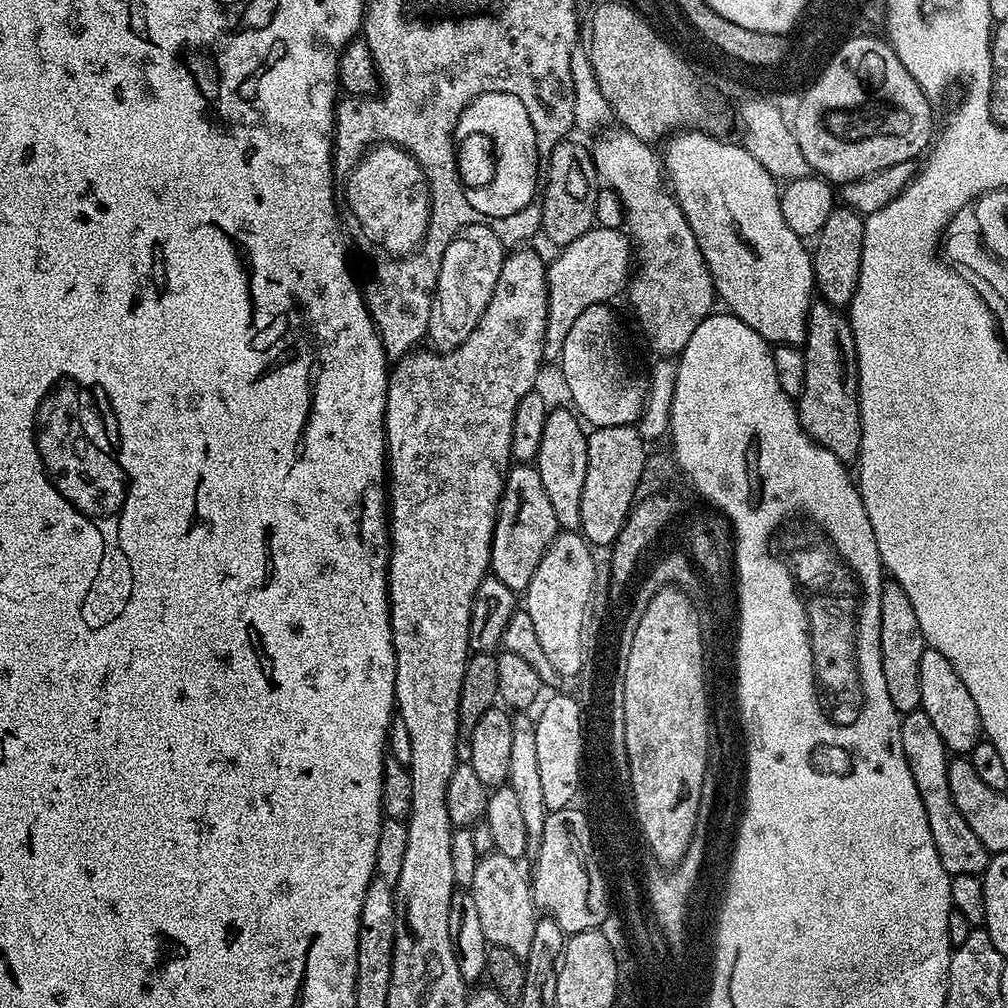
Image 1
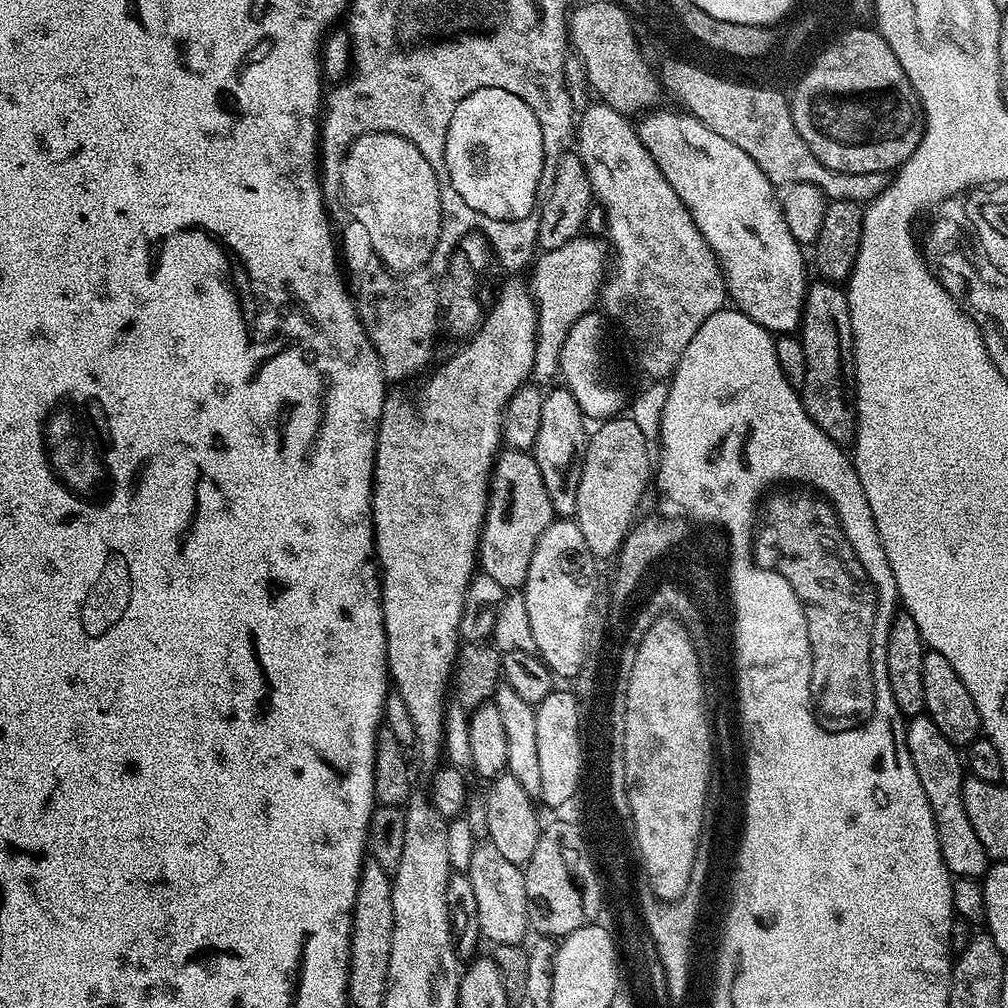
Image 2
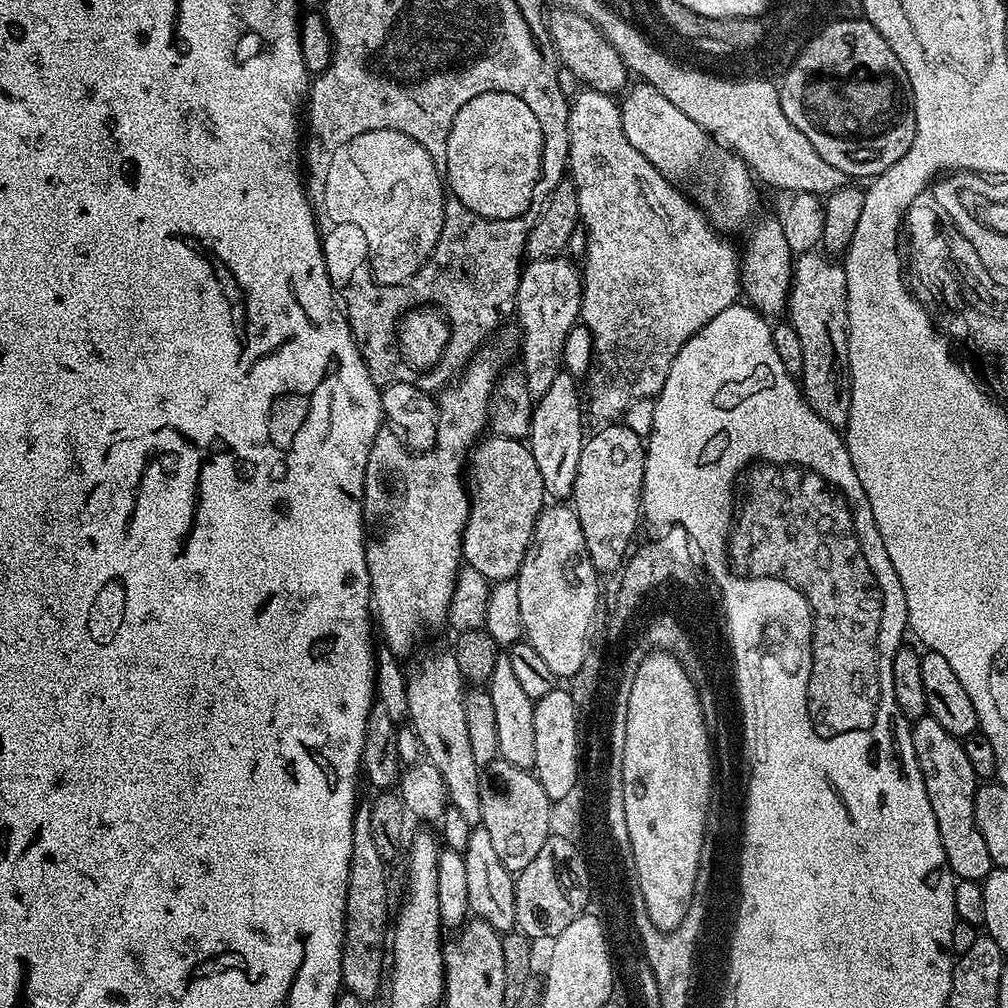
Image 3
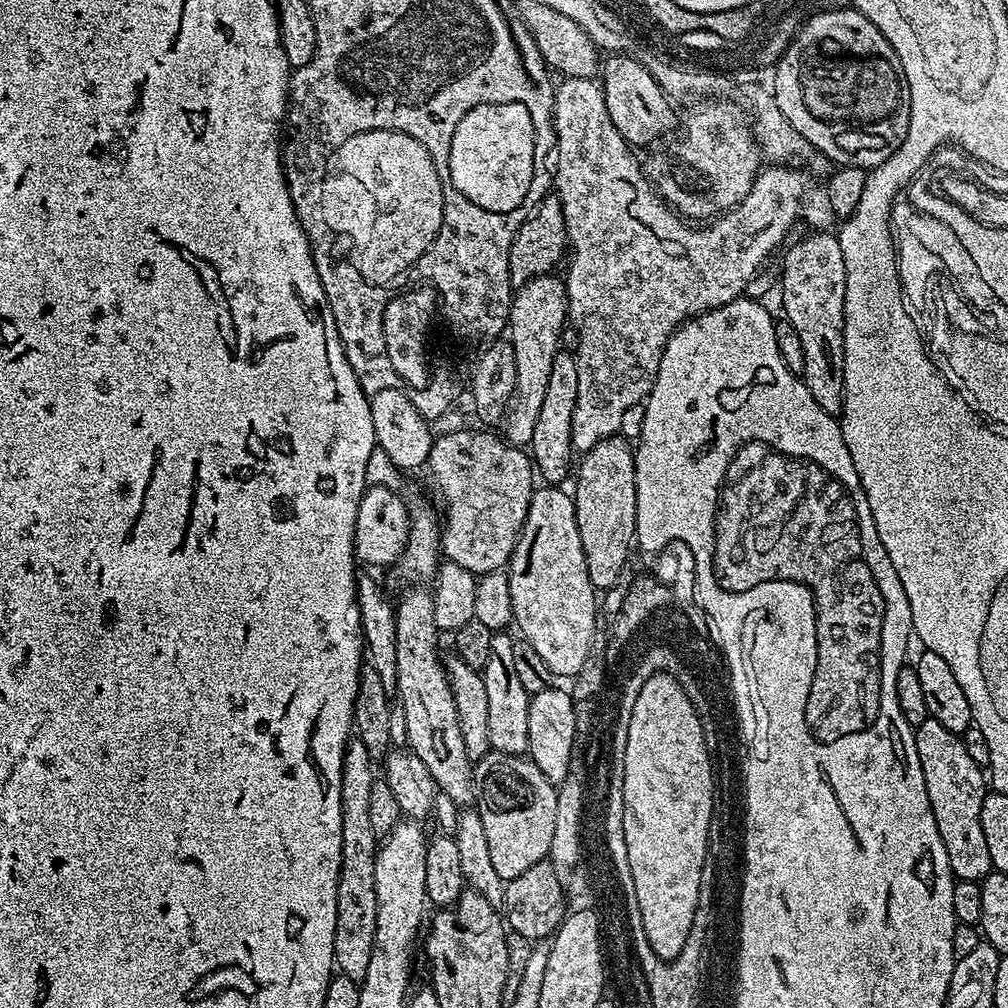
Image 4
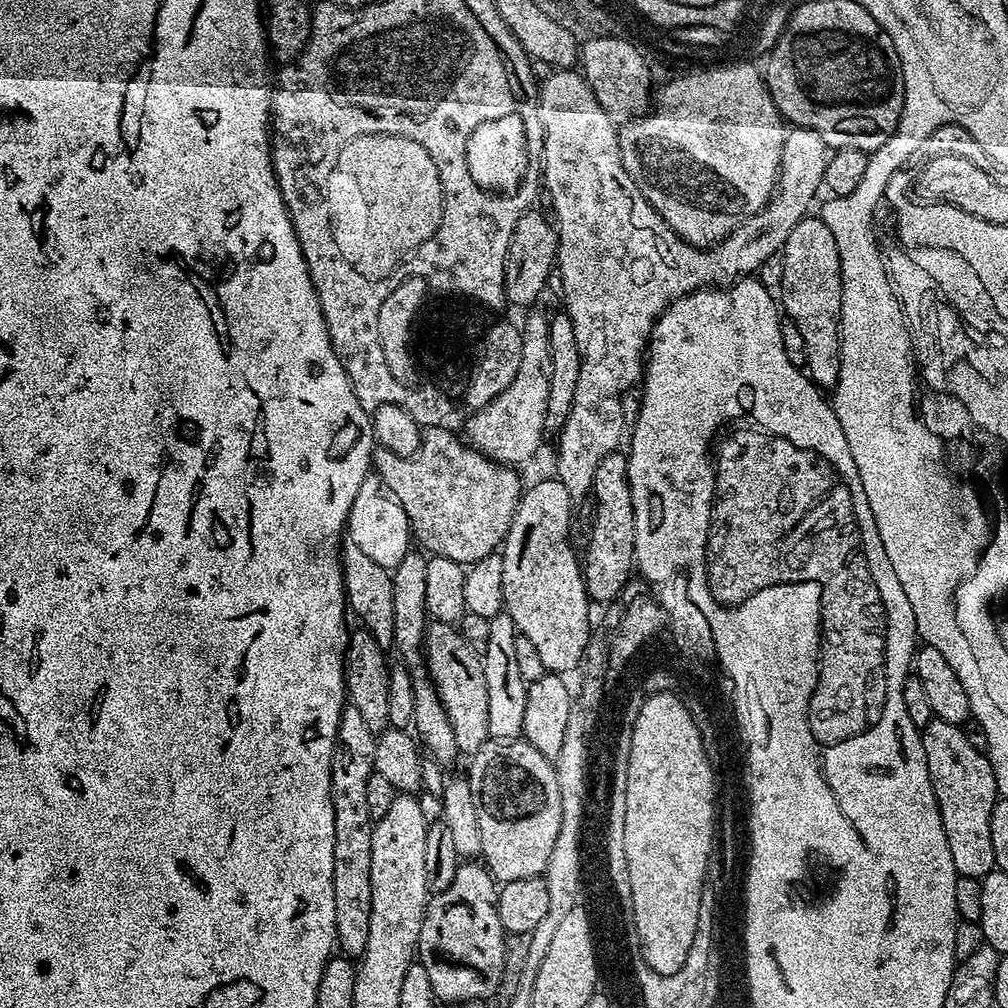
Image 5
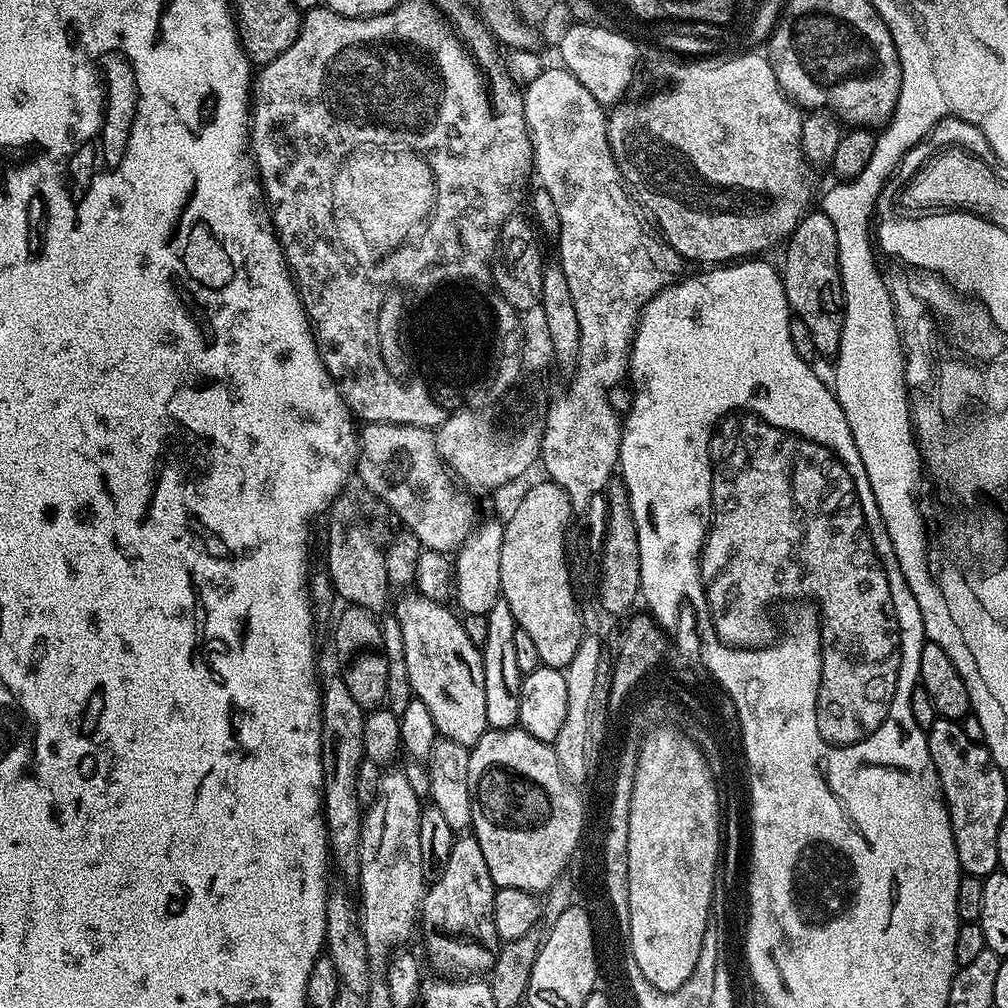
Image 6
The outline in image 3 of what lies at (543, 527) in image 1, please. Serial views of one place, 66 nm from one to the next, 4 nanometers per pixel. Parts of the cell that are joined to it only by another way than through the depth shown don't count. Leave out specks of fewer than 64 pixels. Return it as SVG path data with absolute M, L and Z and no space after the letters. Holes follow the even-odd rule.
M488 434L470 453L470 480L476 485L470 488L468 521L460 547L463 563L490 582L513 579L520 572L534 526L546 507L538 462L524 440Z

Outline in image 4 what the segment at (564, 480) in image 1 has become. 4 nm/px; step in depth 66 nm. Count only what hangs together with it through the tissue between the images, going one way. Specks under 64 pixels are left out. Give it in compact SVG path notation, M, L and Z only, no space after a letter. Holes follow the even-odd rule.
M561 350L554 358L554 370L550 370L550 383L546 386L546 398L542 402L542 410L538 412L538 422L535 423L534 438L530 445L530 455L539 479L548 486L563 485L565 483L563 480L567 476L569 479L574 468L574 460L572 464L574 402L578 402L578 366L571 351Z

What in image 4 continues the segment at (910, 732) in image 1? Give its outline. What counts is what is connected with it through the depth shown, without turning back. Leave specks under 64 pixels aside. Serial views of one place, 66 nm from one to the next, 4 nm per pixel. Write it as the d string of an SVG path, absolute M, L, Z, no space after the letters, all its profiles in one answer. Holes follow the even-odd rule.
M930 718L914 731L918 758L922 762L922 778L926 778L926 794L934 810L934 822L938 822L938 834L942 834L942 846L946 846L946 858L950 858L952 875L957 880L984 880L994 870L990 849L986 846L986 834L982 834L982 804L990 791L985 769L978 762L974 762L974 758L970 758L970 750L966 750L963 739L957 733L946 730L942 722Z

